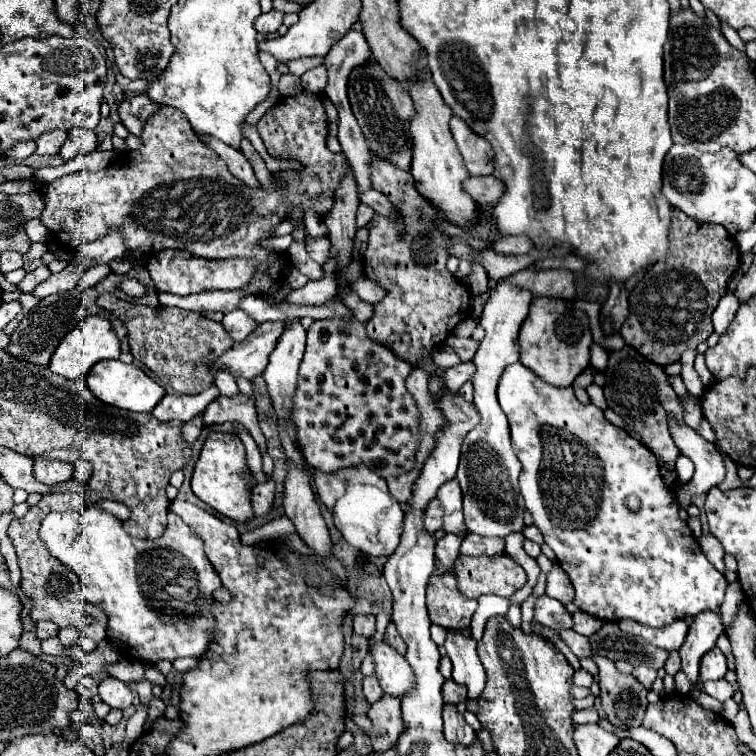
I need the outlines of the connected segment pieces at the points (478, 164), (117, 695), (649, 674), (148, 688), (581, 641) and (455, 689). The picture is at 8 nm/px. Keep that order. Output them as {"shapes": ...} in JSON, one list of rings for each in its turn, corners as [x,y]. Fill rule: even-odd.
{"shapes":[[[[453,116],[451,122],[451,134],[457,142],[457,148],[465,160],[465,168],[473,176],[483,176],[493,172],[493,150],[489,148],[489,142],[481,136],[477,136],[461,118]]],[[[107,676],[105,680],[99,682],[99,698],[109,704],[111,708],[117,708],[117,710],[125,710],[131,706],[131,700],[133,700],[133,694],[131,694],[131,688],[127,684],[123,684],[121,680],[117,678],[111,678]]],[[[641,664],[641,666],[637,666],[633,672],[631,672],[647,690],[651,688],[651,684],[653,684],[653,680],[657,678],[657,670],[655,668],[649,668],[647,664]]],[[[147,680],[139,682],[139,684],[137,684],[137,692],[141,702],[148,707],[149,702],[154,697],[152,693],[152,684]]],[[[555,630],[555,634],[569,646],[569,650],[577,656],[577,658],[589,658],[589,640],[581,634],[577,634],[575,630]]],[[[445,680],[445,684],[443,684],[443,700],[445,700],[445,704],[465,702],[467,700],[467,688],[459,686],[453,680]]]]}

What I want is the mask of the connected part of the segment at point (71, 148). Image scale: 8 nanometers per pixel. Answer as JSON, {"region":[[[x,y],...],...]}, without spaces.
{"region":[[[73,128],[69,132],[65,144],[61,146],[59,154],[65,160],[73,160],[73,158],[89,154],[93,150],[97,150],[97,134],[87,128]]]}

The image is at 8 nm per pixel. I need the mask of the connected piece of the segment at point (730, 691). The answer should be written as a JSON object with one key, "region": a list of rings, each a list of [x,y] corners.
{"region":[[[707,680],[707,682],[701,682],[701,688],[703,692],[707,692],[709,696],[725,702],[727,698],[731,698],[735,694],[735,686],[729,684],[727,680]]]}

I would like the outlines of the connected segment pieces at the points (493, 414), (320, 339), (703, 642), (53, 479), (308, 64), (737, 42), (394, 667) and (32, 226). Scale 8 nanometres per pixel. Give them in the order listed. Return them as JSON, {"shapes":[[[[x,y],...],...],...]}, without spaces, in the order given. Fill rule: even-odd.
{"shapes":[[[[503,280],[491,290],[489,300],[483,308],[479,324],[485,328],[485,338],[479,344],[479,350],[473,356],[473,364],[477,372],[473,376],[473,404],[479,412],[479,424],[465,436],[461,448],[461,462],[457,470],[457,480],[463,490],[463,512],[465,526],[469,532],[489,536],[489,530],[521,530],[525,502],[519,490],[519,472],[521,462],[511,448],[509,424],[505,412],[501,412],[497,402],[497,380],[507,364],[519,360],[517,348],[517,332],[529,312],[531,296],[529,292],[521,292],[521,288],[509,288]]],[[[339,316],[329,320],[315,320],[307,328],[307,348],[299,366],[299,380],[291,410],[297,444],[305,462],[321,472],[367,466],[381,478],[395,478],[413,470],[415,454],[419,450],[421,414],[413,396],[405,388],[405,380],[411,370],[413,366],[391,352],[391,348],[369,340],[369,334],[359,320],[343,320]]],[[[701,612],[695,622],[689,626],[687,638],[679,648],[681,654],[681,670],[687,674],[689,682],[699,682],[699,664],[705,652],[709,652],[717,638],[723,634],[723,624],[717,612]]],[[[35,458],[33,474],[41,484],[51,486],[51,484],[67,482],[73,476],[73,464],[59,462],[59,460],[39,460],[39,458]]],[[[321,56],[317,58],[309,58],[309,60],[293,60],[293,64],[289,64],[289,70],[293,76],[303,76],[307,70],[315,68],[315,66],[321,66],[325,60]]],[[[721,24],[721,32],[723,32],[723,36],[727,38],[727,42],[729,42],[733,48],[737,48],[739,52],[745,52],[745,42],[739,38],[739,34],[737,34],[733,28],[729,28],[727,24]]],[[[379,640],[369,646],[369,654],[375,662],[375,676],[385,694],[403,698],[413,684],[413,670],[407,660],[397,654],[385,640]]],[[[31,220],[25,224],[27,236],[31,238],[31,242],[45,242],[47,240],[47,230],[43,228],[43,224],[39,220]]]]}

